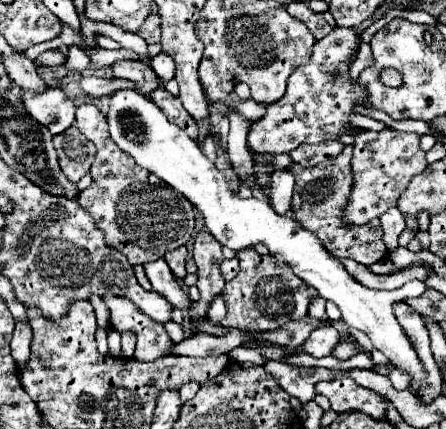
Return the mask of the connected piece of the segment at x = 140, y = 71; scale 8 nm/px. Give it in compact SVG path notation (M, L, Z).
M120 61L120 63L114 63L112 69L114 69L114 77L132 81L138 87L138 91L142 95L146 95L146 97L150 97L150 93L154 89L162 87L158 83L156 73L150 67L146 67L144 63L140 63L140 61Z

